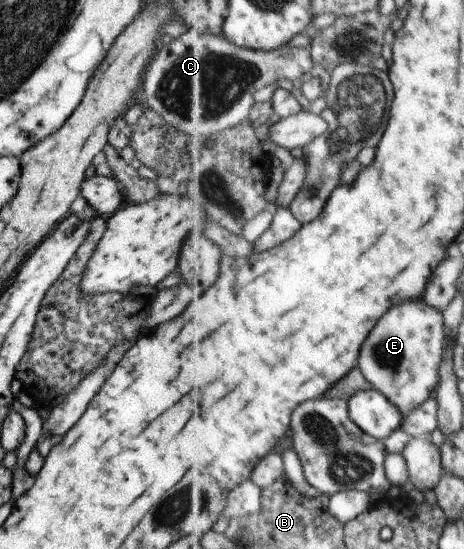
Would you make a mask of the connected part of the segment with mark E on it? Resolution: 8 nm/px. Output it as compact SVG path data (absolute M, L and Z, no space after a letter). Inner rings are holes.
M425 299L404 301L384 315L384 321L376 325L368 337L358 367L402 411L404 417L422 407L436 395L440 387L440 367L446 349L444 311L428 305Z

